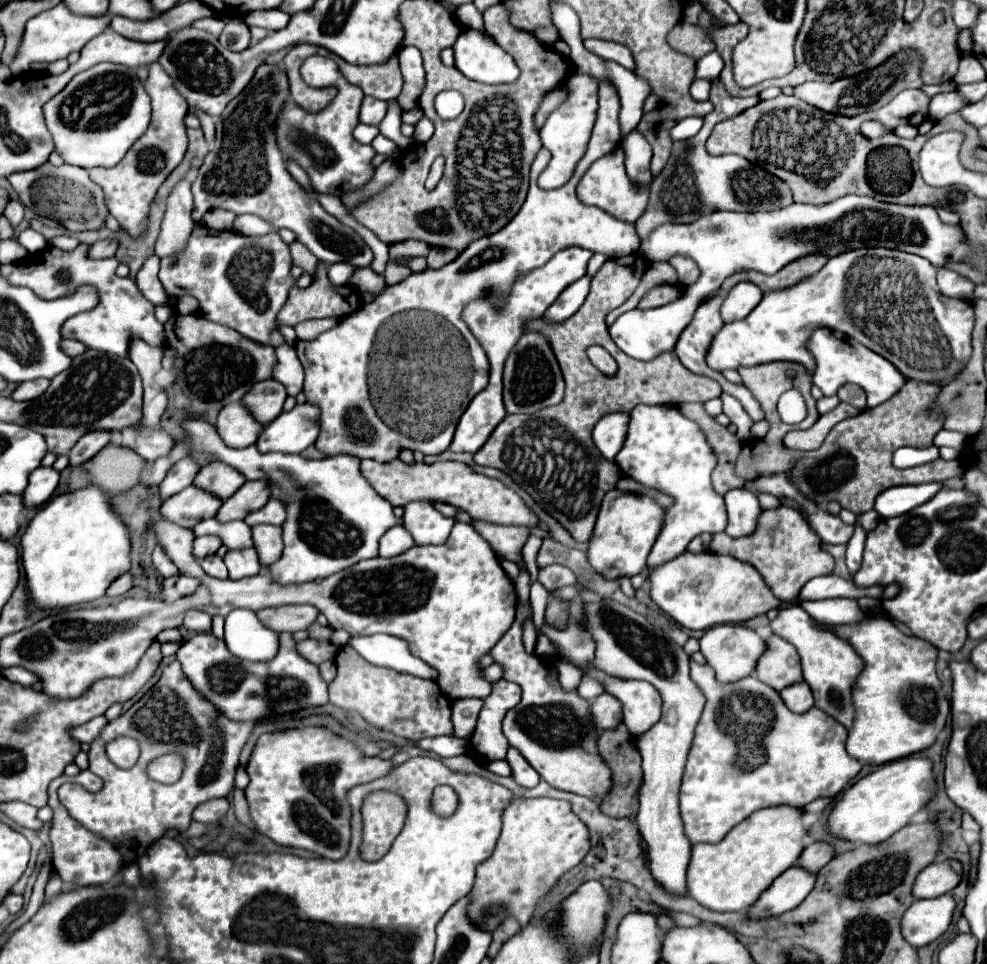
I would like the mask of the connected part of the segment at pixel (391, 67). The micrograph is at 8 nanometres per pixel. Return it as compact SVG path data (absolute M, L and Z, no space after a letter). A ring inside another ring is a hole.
M330 54L337 62L341 74L347 78L347 82L361 86L365 96L377 96L377 99L383 101L396 99L396 91L386 92L385 70L387 70L387 76L389 76L387 86L390 86L393 90L396 89L396 77L398 75L392 73L392 71L400 69L398 54L394 54L385 64L377 64L377 66L351 66L345 60L341 60L340 57ZM389 71L391 71L390 75L388 75Z

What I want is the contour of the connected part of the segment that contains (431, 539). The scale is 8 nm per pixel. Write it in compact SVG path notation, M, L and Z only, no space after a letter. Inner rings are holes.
M411 502L405 506L403 526L409 530L417 546L443 544L449 538L455 520L437 512L431 502Z

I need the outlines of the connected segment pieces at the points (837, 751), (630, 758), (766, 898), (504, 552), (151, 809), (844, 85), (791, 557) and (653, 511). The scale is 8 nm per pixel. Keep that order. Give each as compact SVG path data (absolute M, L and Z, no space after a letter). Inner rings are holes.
M693 660L691 680L707 698L699 724L695 728L695 738L687 756L679 792L685 836L691 844L719 842L735 824L761 808L803 808L817 798L833 798L849 784L849 780L859 774L863 764L851 758L845 750L847 730L819 708L811 708L809 712L795 716L785 708L783 700L779 700L779 694L773 688L767 688L767 684L763 684L755 676L747 676L735 684L719 684L715 680L715 672L707 664L701 666Z
M621 724L615 732L603 732L597 740L599 756L609 766L611 780L613 780L611 790L601 800L597 800L597 804L599 804L599 810L611 818L625 818L629 814L635 814L639 808L635 794L637 794L639 782L641 782L641 754L629 744L629 738L631 738L631 734Z
M799 866L785 870L767 890L761 892L759 900L747 910L751 920L765 920L769 916L779 916L787 910L799 906L815 884L815 874L805 872Z
M473 520L473 528L491 544L491 548L501 560L509 560L515 564L521 562L521 548L531 534L529 526L503 526Z
M173 660L163 668L157 686L153 686L125 714L109 722L99 740L91 744L89 770L103 780L103 788L91 794L73 786L73 793L68 793L66 784L63 784L58 789L59 800L81 826L119 848L123 868L135 862L139 854L145 854L145 850L163 836L165 828L187 828L195 806L211 798L229 796L239 766L239 754L249 740L253 726L255 724L251 722L235 724L225 716L219 716L219 712L215 712L215 708L211 708L211 704L187 684L179 662ZM119 736L135 738L141 746L141 756L129 770L117 768L105 754L105 744ZM163 754L179 754L185 764L181 780L171 786L151 782L145 774L145 766Z
M901 52L899 56L893 56L887 64L881 64L875 70L867 70L867 74L841 78L831 84L827 82L805 82L793 88L793 96L805 100L807 104L831 112L837 116L859 116L861 112L877 110L879 106L885 106L893 96L897 96L905 88L919 88L919 58L913 52ZM799 88L803 88L803 96L799 96Z
M791 506L763 510L759 526L751 536L731 538L725 532L715 534L709 550L715 554L729 554L741 562L755 566L771 592L783 602L795 602L805 582L833 572L833 558L821 550L821 540L815 536L815 532L809 530L809 524L801 516L801 512Z
M609 490L603 498L597 524L587 548L587 560L595 572L607 580L641 574L647 562L647 554L659 534L663 522L663 508L657 506L649 496L629 494L621 490Z

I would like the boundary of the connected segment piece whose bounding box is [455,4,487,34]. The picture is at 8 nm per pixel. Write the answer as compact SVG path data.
M463 4L463 8L457 8L455 18L467 28L473 28L473 30L479 30L479 32L487 34L487 30L483 26L483 18L481 18L481 14L477 12L477 8L473 4Z

